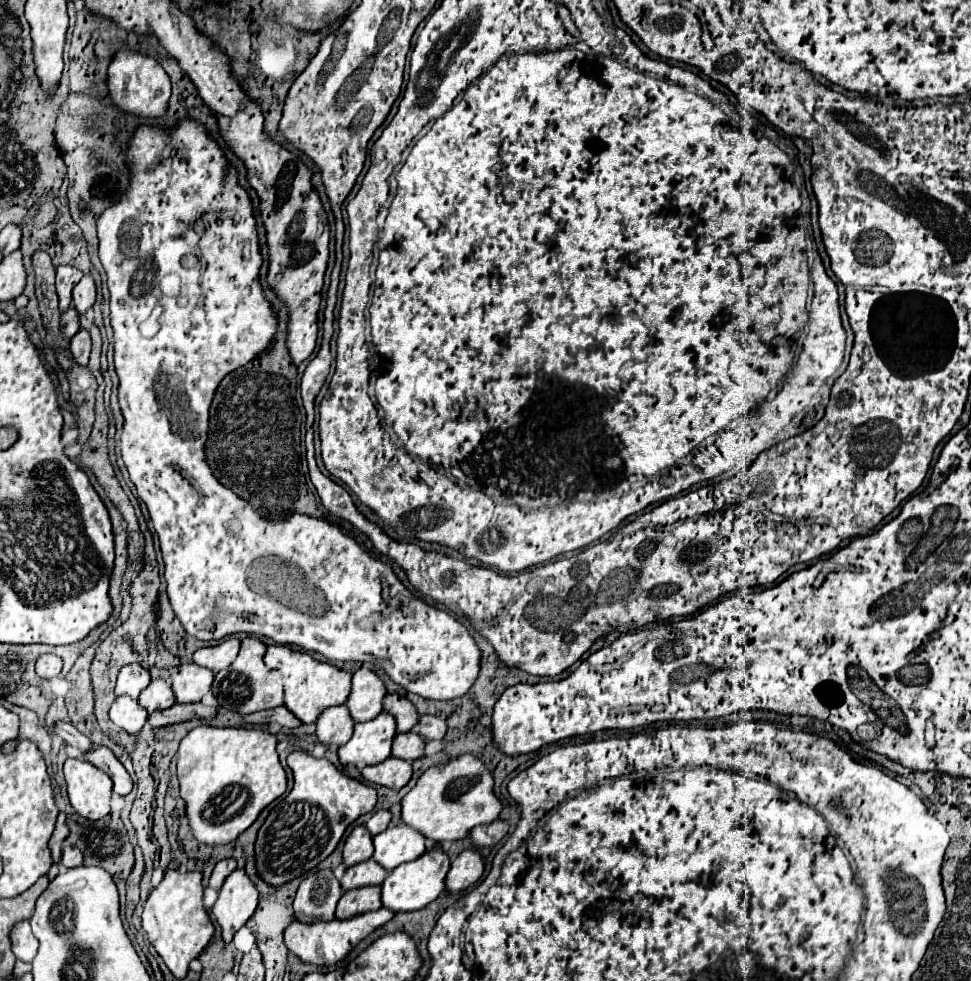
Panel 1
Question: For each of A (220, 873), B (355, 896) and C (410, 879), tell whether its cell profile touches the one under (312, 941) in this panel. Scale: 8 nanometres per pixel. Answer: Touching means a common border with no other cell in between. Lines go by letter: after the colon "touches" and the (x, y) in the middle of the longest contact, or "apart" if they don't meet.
A: apart
B: touches (358, 914)
C: touches (388, 909)

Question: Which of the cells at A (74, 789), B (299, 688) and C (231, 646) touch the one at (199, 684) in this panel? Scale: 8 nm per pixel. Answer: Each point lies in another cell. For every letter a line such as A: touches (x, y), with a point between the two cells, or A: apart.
A: apart
B: apart
C: touches (203, 666)

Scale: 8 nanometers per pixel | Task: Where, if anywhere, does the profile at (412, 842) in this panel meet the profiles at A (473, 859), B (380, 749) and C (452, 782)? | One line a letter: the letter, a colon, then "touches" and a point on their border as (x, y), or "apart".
A: apart
B: apart
C: touches (417, 831)

